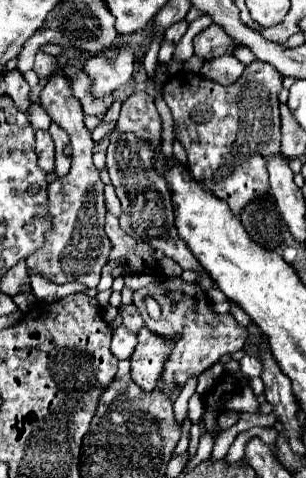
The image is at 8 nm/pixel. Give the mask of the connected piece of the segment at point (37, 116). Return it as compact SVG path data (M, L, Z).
M30 103L30 107L32 107L32 111L28 111L30 113L30 123L34 125L34 129L48 129L50 127L50 117L48 117L48 113L44 111L44 107L40 105L40 103Z

